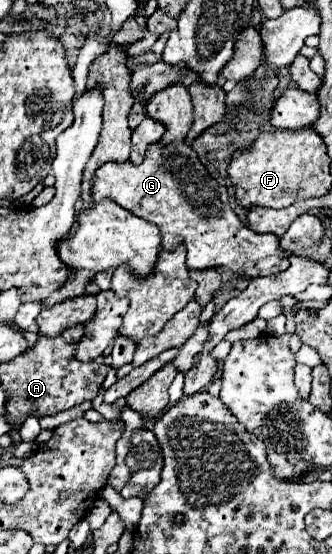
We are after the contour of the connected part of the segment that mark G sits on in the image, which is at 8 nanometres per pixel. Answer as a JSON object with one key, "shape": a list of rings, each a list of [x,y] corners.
{"shape":[[[156,141],[148,145],[142,165],[134,165],[132,161],[102,165],[96,177],[92,177],[92,199],[112,199],[136,217],[158,225],[162,235],[160,245],[166,251],[184,243],[190,269],[222,267],[236,275],[262,277],[288,267],[288,253],[280,247],[278,237],[272,233],[254,233],[238,219],[228,205],[228,189],[208,175],[194,147],[186,141],[176,145],[162,145],[162,141]]]}

